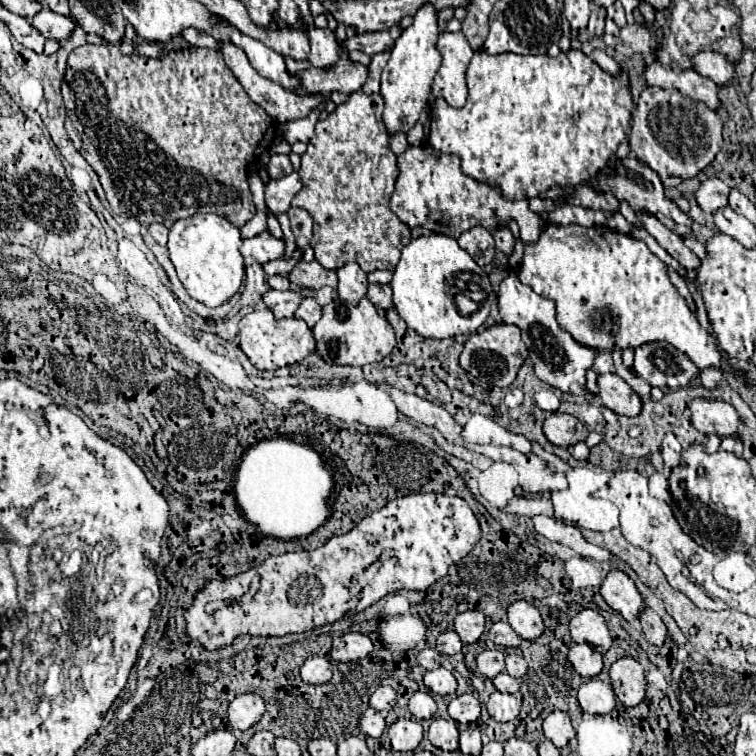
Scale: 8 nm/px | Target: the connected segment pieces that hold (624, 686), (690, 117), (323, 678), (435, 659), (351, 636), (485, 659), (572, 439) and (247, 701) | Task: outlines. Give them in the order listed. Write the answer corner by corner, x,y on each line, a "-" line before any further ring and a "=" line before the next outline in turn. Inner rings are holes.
623,657
611,665
611,685
623,707
637,707
645,699
643,667
633,657
=
645,87
633,113
633,125
629,133
631,153
649,165
659,177
697,177
719,153
723,145
723,123
719,115
705,103
693,101
675,89
=
311,657
301,667
301,679
309,685
323,685
331,679
331,663
325,657
=
427,647
427,649
423,649
423,651
417,653
417,663
419,663
425,671
431,671
431,669
441,667
441,655
439,655
435,649
=
347,633
347,635
341,635
333,641
333,649
331,649
331,657
335,661
343,661
343,663
349,663
349,661
357,661
357,659
363,659
371,653
373,649
373,643
367,635
363,633
=
495,649
495,651
483,651
477,655
477,671
489,679
505,671
505,653
=
551,413
543,423
543,433
553,445
559,447
573,447
589,435
587,427
569,413
=
245,693
229,703
229,723
233,731
247,731
265,713
265,703
255,693

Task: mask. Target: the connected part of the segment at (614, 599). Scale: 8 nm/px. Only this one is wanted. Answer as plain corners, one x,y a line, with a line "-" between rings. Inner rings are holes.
611,571
601,585
601,595
611,609
623,615
627,621
639,619
641,609
645,607
641,593
635,583
623,571

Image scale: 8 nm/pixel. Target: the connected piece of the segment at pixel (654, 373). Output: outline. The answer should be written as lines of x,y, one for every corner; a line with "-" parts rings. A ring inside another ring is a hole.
665,341
643,343
641,347
637,347
633,369
649,385
661,389
687,387
699,375
699,369
693,365
693,361

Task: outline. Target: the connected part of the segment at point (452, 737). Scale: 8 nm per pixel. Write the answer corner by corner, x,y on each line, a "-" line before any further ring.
441,717
433,719
429,725
429,731
427,731
427,737
441,751
459,749
459,731
457,731
455,721
451,721
451,719
441,719

